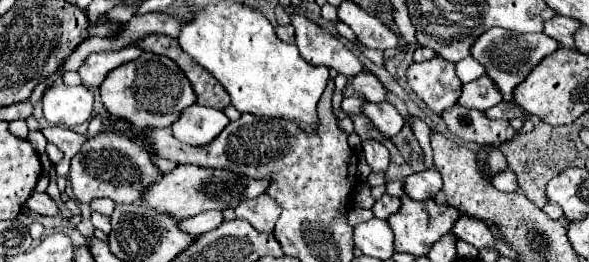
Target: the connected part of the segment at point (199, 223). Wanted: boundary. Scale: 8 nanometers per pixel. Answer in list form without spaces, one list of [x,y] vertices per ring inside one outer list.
[[[205,211],[205,213],[199,213],[197,217],[179,221],[177,227],[179,227],[183,233],[187,233],[187,235],[197,237],[197,235],[201,235],[201,233],[205,233],[205,231],[215,229],[221,221],[223,221],[221,211]]]

